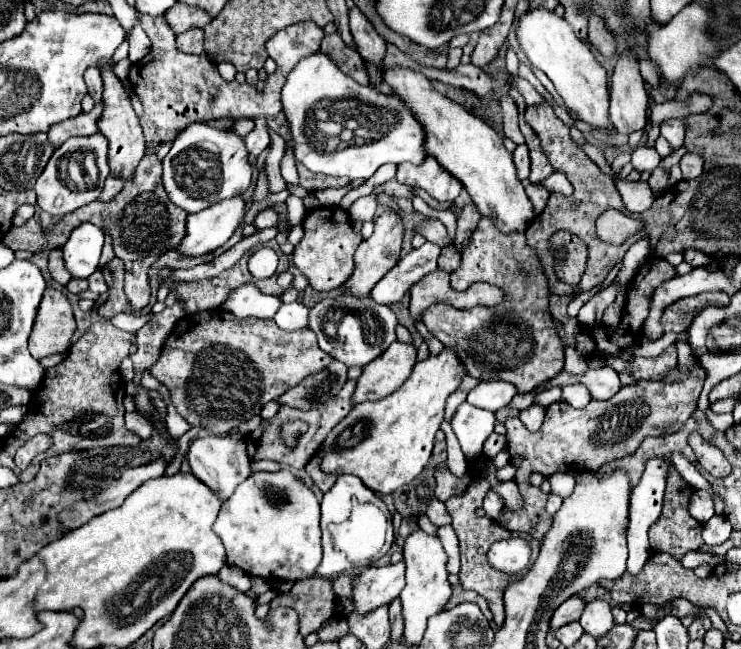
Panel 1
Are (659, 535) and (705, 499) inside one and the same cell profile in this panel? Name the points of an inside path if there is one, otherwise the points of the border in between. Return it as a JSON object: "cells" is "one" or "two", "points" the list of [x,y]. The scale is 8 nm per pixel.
{"cells":"two","points":[[693,488],[693,492],[689,497],[688,510],[691,514],[691,517],[694,517],[697,521],[699,521],[699,523],[702,524]]}

